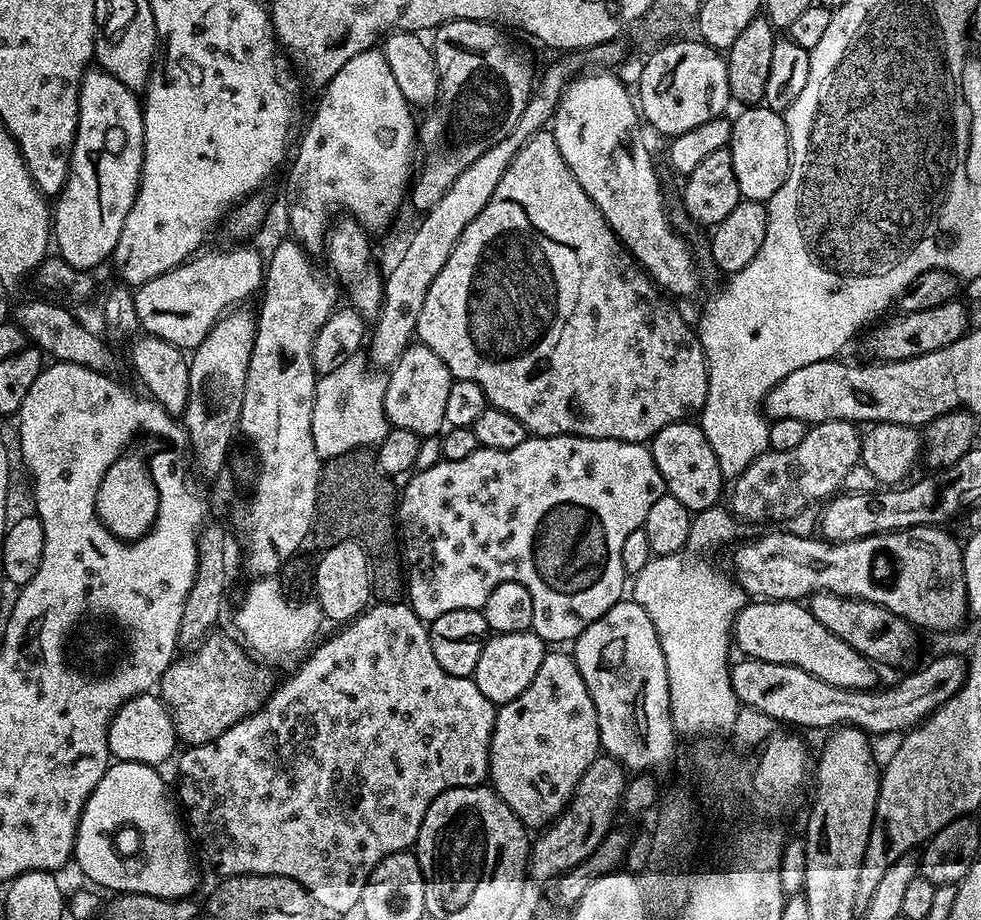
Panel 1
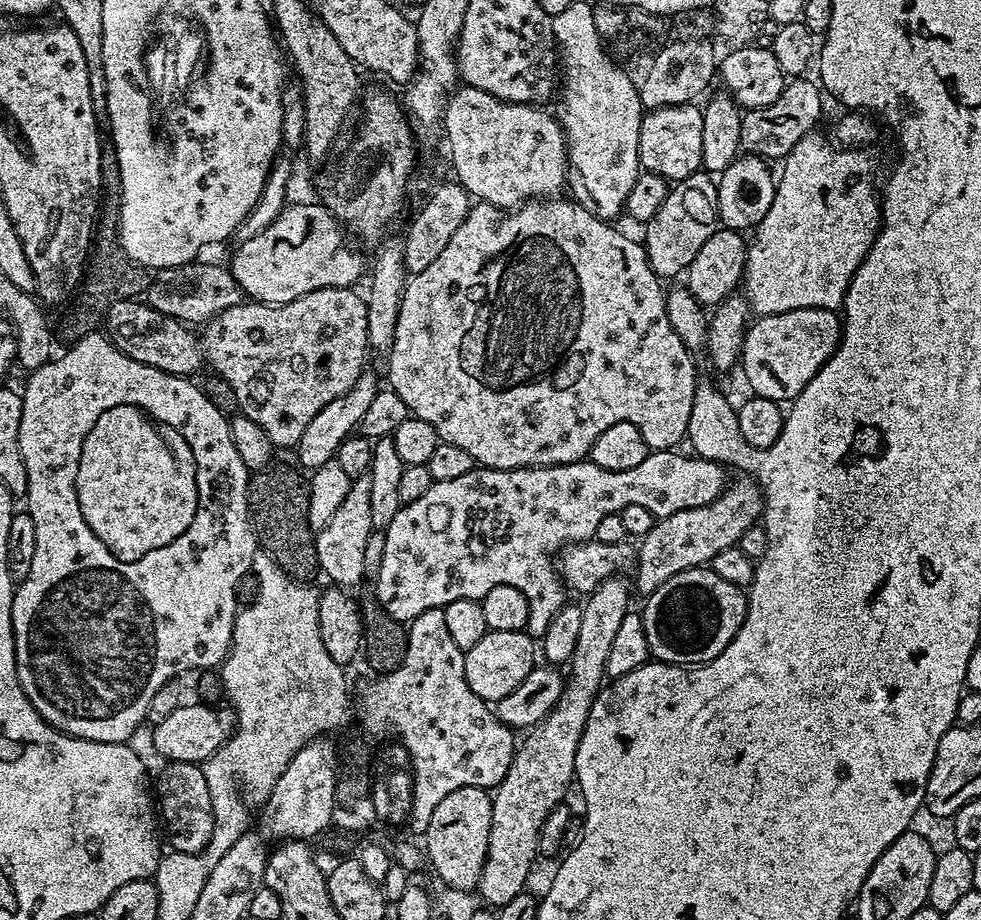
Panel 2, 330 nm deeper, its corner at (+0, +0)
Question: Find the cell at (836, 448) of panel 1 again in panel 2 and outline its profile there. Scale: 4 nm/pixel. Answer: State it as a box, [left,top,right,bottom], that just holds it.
[634,479,764,598]

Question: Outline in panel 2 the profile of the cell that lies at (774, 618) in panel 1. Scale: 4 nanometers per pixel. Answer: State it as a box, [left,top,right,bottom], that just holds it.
[642,567,748,666]

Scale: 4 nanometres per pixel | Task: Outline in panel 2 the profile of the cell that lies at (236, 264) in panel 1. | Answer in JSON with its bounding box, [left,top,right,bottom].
[230,203,366,304]

